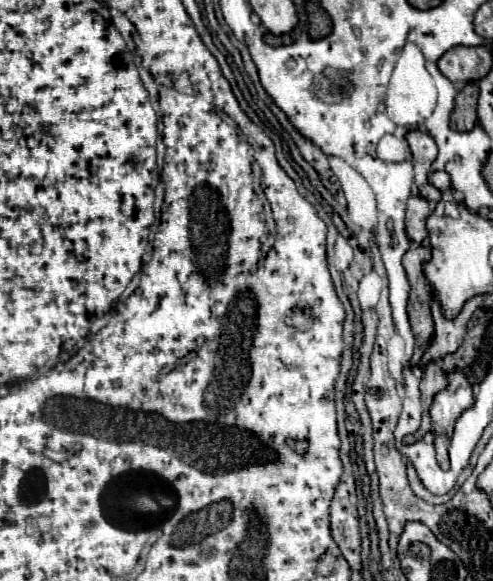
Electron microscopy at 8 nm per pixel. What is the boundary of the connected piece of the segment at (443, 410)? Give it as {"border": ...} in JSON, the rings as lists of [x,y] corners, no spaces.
{"border":[[[454,371],[450,377],[450,383],[444,391],[440,391],[434,397],[434,403],[430,407],[432,417],[432,431],[434,431],[434,447],[436,447],[436,459],[442,469],[448,469],[448,441],[454,431],[456,419],[474,405],[472,399],[472,387],[462,371]]]}

